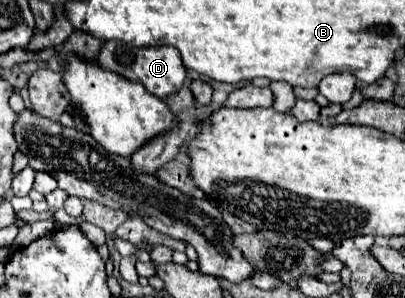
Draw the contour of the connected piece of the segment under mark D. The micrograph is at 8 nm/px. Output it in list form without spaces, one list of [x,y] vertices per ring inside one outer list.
[[[106,41],[102,45],[102,51],[96,59],[96,63],[112,73],[118,73],[120,77],[128,79],[128,81],[138,81],[142,83],[148,93],[166,99],[168,95],[176,93],[178,89],[184,87],[186,81],[186,69],[182,65],[180,53],[176,51],[176,47],[142,47],[142,49],[134,49],[128,47],[122,41]]]

